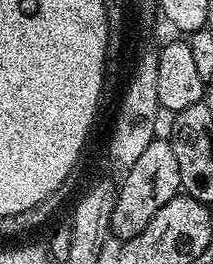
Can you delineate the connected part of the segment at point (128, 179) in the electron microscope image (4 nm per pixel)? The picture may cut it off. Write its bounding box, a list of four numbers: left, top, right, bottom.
[107,137,181,240]

